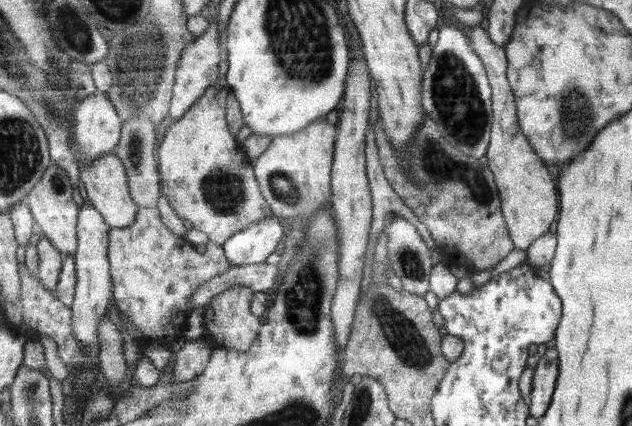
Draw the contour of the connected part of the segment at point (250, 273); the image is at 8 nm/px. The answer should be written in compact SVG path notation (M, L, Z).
M262 262L262 264L232 266L228 272L213 277L211 281L205 283L191 297L189 311L204 307L204 305L210 305L211 299L235 285L245 285L256 292L272 289L278 283L278 277L280 277L280 269L276 265L269 265L265 262Z

